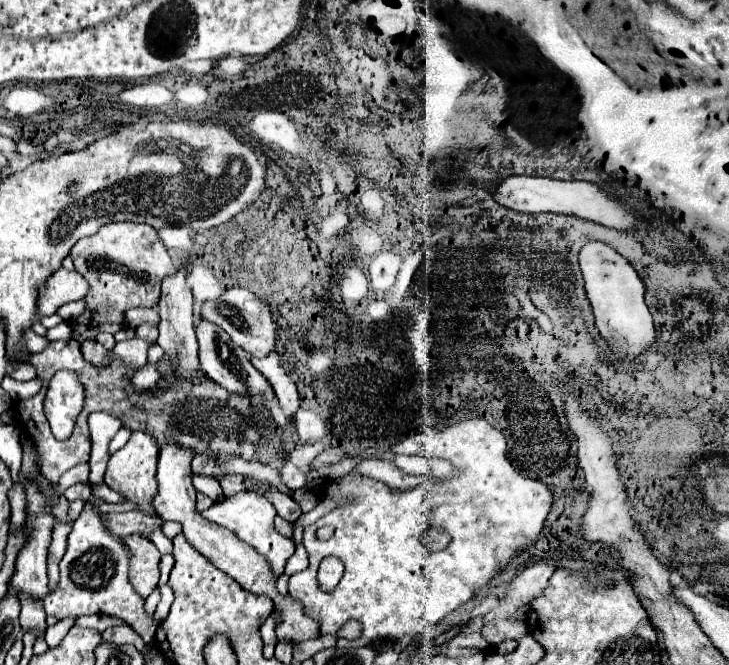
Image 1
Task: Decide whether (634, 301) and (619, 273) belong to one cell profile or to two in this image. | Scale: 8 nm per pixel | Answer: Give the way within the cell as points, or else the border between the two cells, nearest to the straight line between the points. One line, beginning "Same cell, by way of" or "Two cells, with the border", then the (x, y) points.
Same cell, by way of (622, 287)

